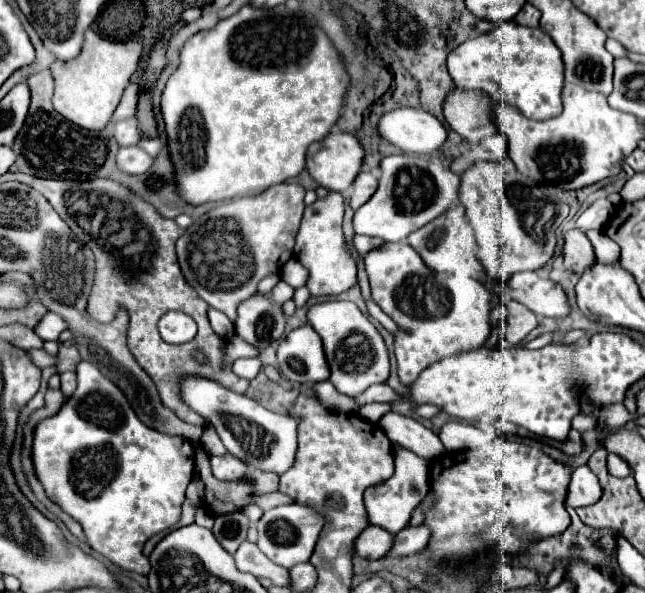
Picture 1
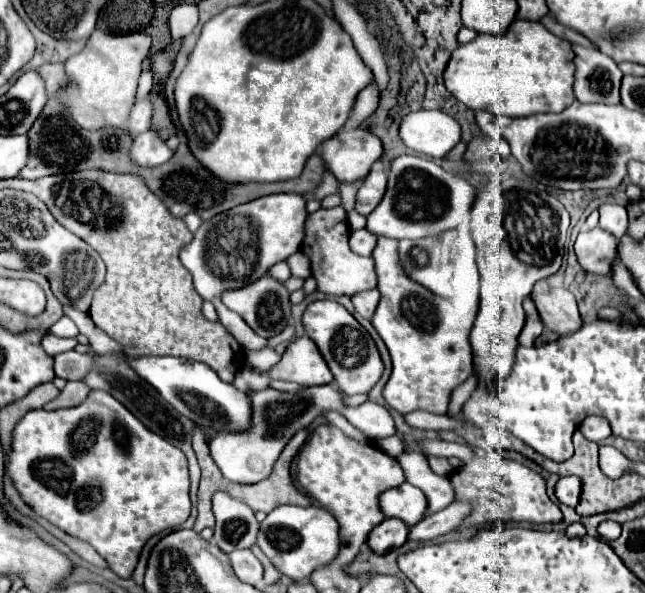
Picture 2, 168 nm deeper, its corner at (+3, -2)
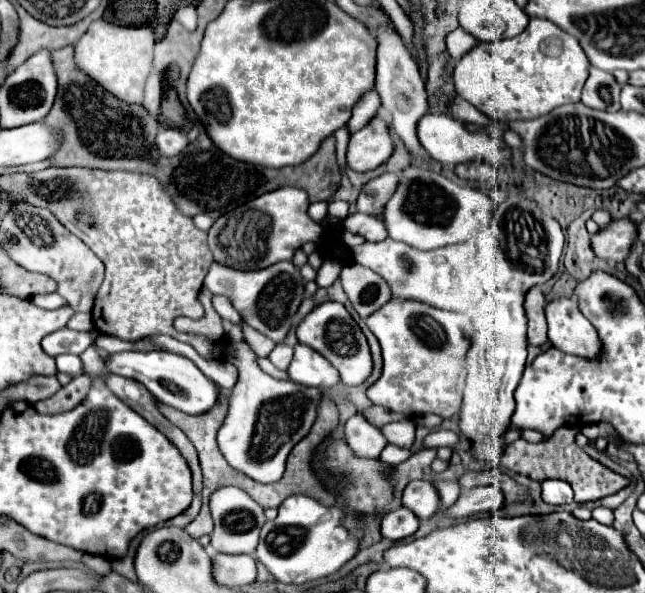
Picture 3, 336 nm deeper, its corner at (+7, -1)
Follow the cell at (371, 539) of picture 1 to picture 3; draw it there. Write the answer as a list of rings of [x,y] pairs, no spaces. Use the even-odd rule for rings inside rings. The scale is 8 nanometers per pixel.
[[[399,507],[395,511],[389,511],[383,517],[381,533],[383,533],[383,537],[387,537],[391,541],[399,541],[399,539],[411,537],[417,531],[417,527],[419,527],[419,519],[415,517],[415,513],[405,507]]]

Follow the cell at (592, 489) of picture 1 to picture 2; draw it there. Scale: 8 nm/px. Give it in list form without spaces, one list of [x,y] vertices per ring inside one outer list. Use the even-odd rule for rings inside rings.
[[[577,476],[561,478],[555,486],[555,496],[567,506],[577,506],[577,502],[581,500],[581,478]]]

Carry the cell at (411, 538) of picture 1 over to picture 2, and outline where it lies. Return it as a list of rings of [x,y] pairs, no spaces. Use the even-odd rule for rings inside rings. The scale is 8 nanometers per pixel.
[[[451,502],[447,508],[431,516],[425,516],[421,522],[417,522],[409,530],[407,540],[433,540],[437,536],[443,536],[453,528],[457,528],[469,512],[471,512],[471,506],[467,502]]]

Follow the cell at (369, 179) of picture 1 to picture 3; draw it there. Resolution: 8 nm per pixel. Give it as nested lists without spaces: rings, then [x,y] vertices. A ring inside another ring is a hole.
[[[383,173],[377,179],[369,181],[357,199],[357,211],[381,215],[389,197],[393,197],[393,189],[397,189],[397,181],[399,177],[393,173]]]

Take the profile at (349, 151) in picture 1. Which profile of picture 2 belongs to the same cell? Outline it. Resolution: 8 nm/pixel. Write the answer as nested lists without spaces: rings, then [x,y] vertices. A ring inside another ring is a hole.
[[[351,130],[337,132],[333,138],[325,140],[317,154],[323,158],[325,170],[345,184],[363,180],[381,152],[383,146],[377,136],[367,130]]]

